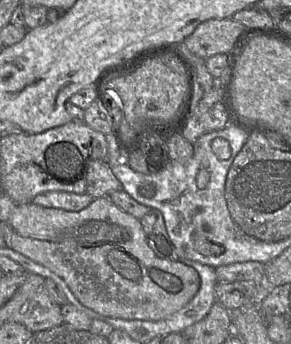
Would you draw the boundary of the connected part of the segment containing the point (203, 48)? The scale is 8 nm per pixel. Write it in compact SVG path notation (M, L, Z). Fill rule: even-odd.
M233 18L210 19L200 23L182 45L203 59L225 54L244 26Z

